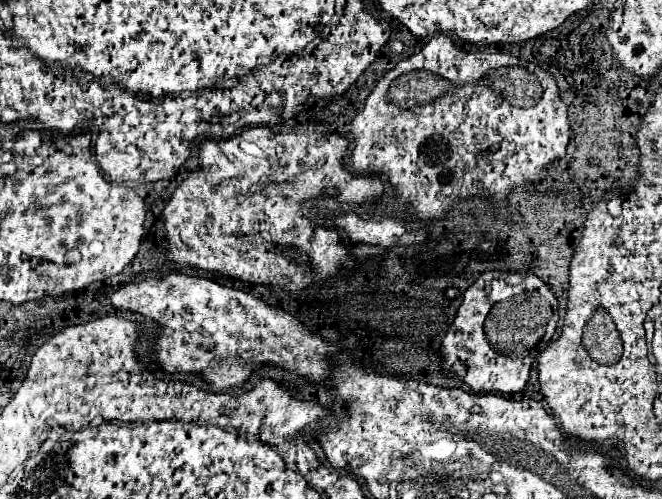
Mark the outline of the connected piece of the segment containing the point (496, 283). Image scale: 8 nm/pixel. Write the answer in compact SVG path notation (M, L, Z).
M498 271L482 273L464 293L448 335L442 341L444 363L468 363L464 383L474 393L518 393L528 383L536 347L548 341L558 323L558 303L546 283L504 283Z

